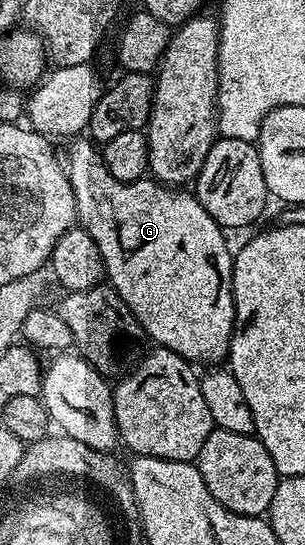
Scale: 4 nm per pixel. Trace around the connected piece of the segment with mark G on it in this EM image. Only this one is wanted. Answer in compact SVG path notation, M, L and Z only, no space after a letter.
M78 136L71 142L74 143L67 148L66 154L64 150L64 165L66 174L70 177L72 192L76 200L77 225L86 230L88 236L92 236L92 240L96 240L96 248L100 248L100 256L106 269L105 277L108 279L109 285L113 286L117 294L124 300L124 304L128 304L128 308L134 313L142 329L146 331L146 337L151 343L176 352L181 358L186 359L191 364L199 364L198 362L210 362L206 364L221 363L218 361L221 358L223 361L229 355L230 338L234 334L234 293L232 292L234 254L232 253L232 246L230 250L229 244L226 243L225 236L227 237L227 235L224 233L223 227L219 226L216 220L212 220L212 216L208 216L208 212L204 212L204 204L200 204L193 193L186 191L185 194L185 189L167 186L150 176L135 182L116 180L116 176L112 176L112 172L108 172L108 168L102 162L101 153L99 153L95 143L89 137Z

